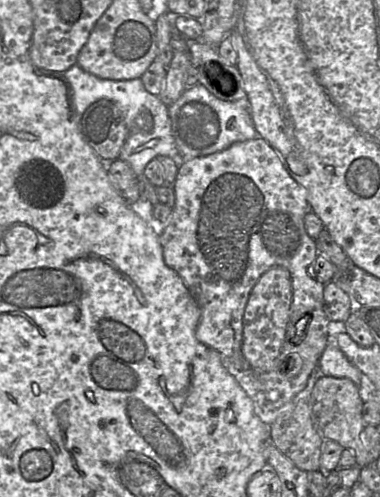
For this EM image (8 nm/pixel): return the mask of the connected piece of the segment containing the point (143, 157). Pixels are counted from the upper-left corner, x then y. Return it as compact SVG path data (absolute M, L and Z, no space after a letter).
M77 64L64 72L73 94L73 101L80 116L94 102L108 99L114 102L123 113L128 135L118 159L127 162L134 173L139 176L144 173L146 165L157 156L172 158L178 168L182 165L183 158L178 150L172 132L168 107L159 96L149 93L140 78L129 80L101 79L86 71Z

